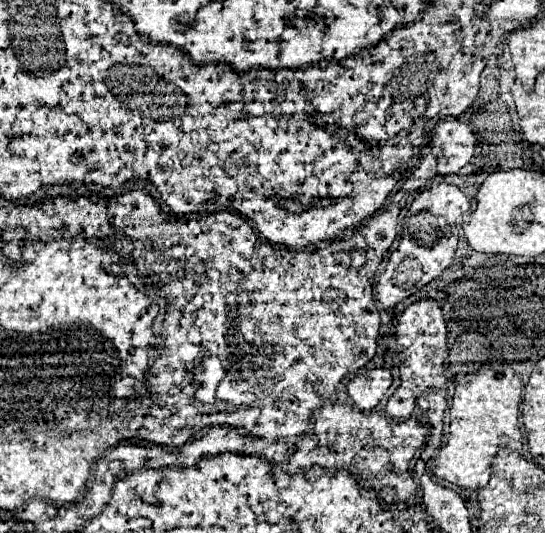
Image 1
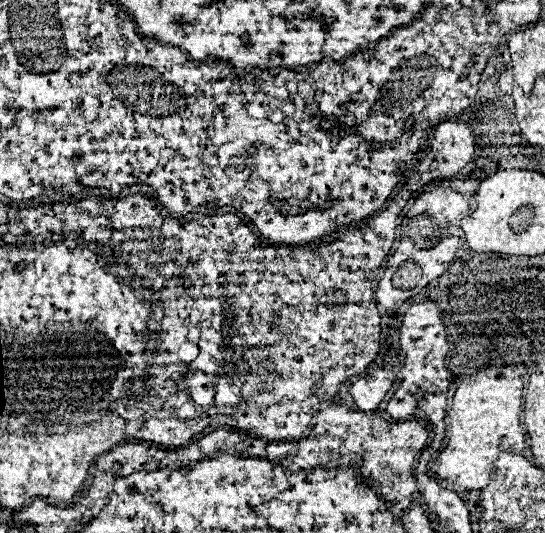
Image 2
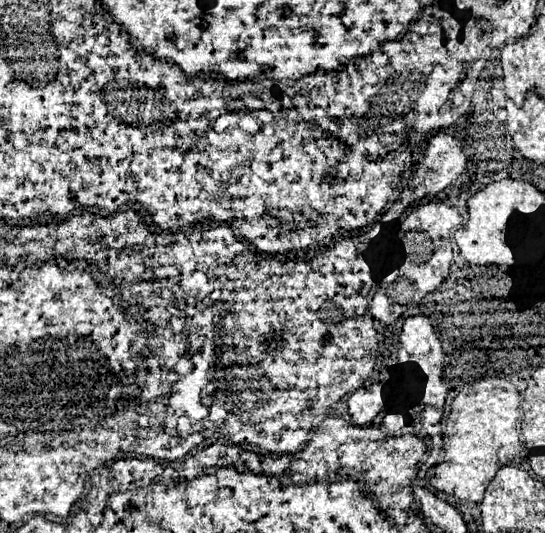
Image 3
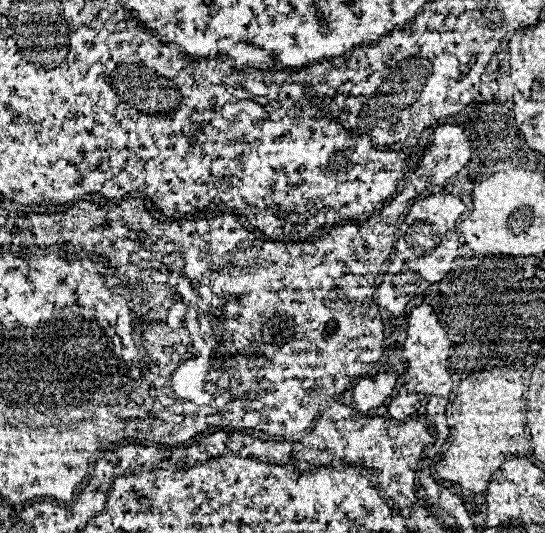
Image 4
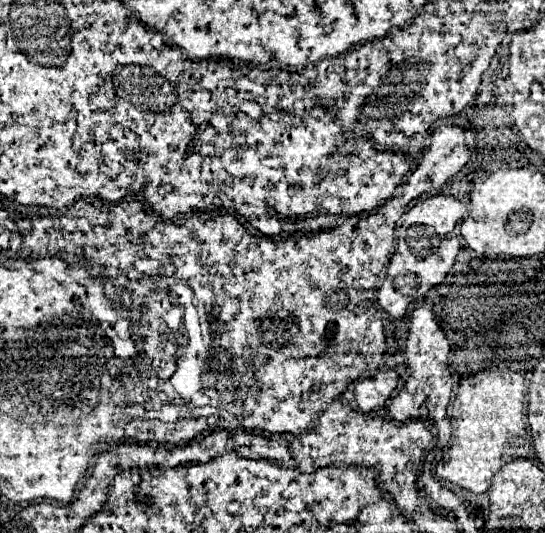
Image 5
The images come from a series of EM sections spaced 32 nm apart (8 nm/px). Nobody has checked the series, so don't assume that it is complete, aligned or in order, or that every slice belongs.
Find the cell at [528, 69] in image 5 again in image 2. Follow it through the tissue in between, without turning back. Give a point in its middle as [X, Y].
[543, 50]

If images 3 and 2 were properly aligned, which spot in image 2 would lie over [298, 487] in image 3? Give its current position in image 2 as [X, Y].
[302, 474]

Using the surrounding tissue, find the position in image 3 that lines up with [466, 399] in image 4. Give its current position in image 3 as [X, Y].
[462, 411]

